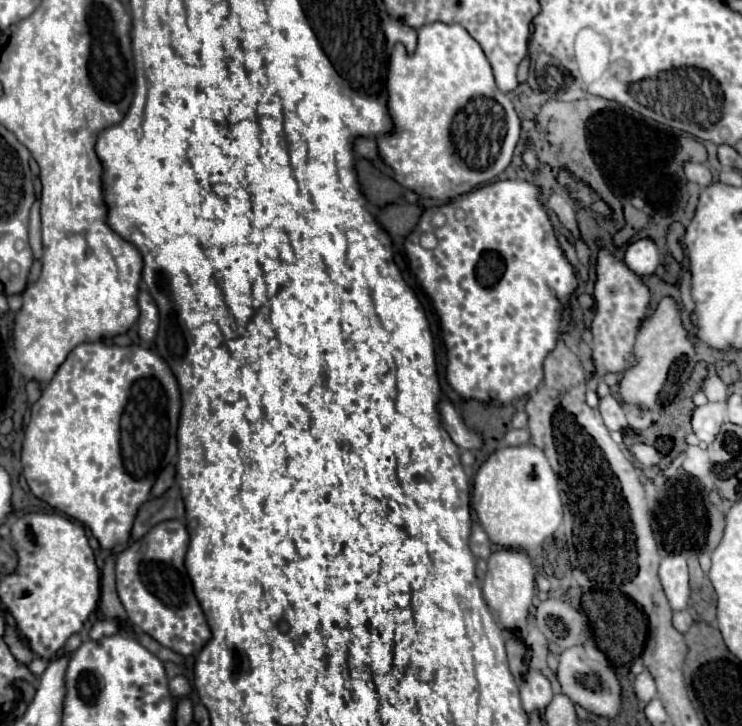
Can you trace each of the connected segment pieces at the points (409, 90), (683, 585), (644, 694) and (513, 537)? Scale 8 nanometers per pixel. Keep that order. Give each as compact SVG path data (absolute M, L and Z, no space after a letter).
M462 25L420 27L414 53L396 43L390 53L386 91L392 131L376 137L376 143L380 159L392 167L402 187L444 203L488 183L510 165L520 139L520 117L496 87L480 45Z
M668 555L660 561L658 577L662 581L664 593L674 611L682 611L688 607L690 587L688 587L688 567L682 555Z
M642 671L636 681L634 681L634 691L636 691L636 697L644 703L652 701L656 697L656 685L654 685L654 679L650 677L648 671Z
M534 445L496 449L474 477L472 507L490 541L506 549L538 549L562 523L558 479L546 455Z

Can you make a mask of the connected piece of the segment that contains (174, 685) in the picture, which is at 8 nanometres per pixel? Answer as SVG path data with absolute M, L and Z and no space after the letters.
M178 675L174 679L170 679L170 693L178 699L178 697L186 697L190 695L190 683L184 675Z

